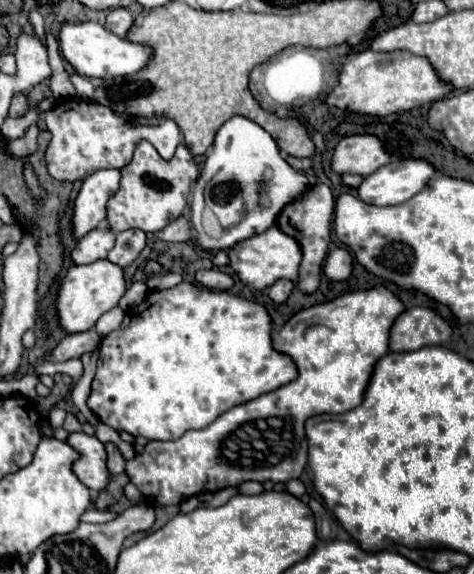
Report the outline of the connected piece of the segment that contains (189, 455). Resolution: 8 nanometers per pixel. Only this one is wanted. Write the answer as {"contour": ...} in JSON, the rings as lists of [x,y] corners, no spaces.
{"contour":[[[374,287],[374,289],[368,289],[368,291],[352,291],[352,293],[346,293],[334,301],[328,301],[328,303],[322,303],[322,305],[314,305],[314,307],[308,307],[308,309],[302,309],[298,311],[296,315],[292,315],[286,325],[276,331],[272,335],[272,347],[278,351],[278,353],[284,353],[288,357],[292,357],[292,361],[296,363],[298,367],[298,377],[270,393],[264,393],[248,403],[242,403],[238,407],[232,407],[230,411],[222,413],[214,423],[210,423],[208,427],[204,429],[198,429],[198,431],[186,431],[180,439],[176,441],[148,441],[146,447],[144,447],[144,453],[142,455],[136,455],[134,459],[126,461],[126,475],[130,477],[130,481],[140,489],[140,493],[144,495],[144,499],[150,503],[150,505],[160,505],[160,507],[166,507],[166,505],[178,505],[182,503],[184,499],[192,497],[192,495],[200,495],[200,493],[216,493],[224,487],[238,487],[240,483],[244,481],[258,481],[258,483],[266,483],[266,481],[272,481],[272,483],[288,483],[290,479],[298,479],[306,467],[306,459],[308,459],[308,441],[304,439],[304,421],[308,417],[314,417],[314,415],[320,415],[320,413],[342,413],[342,411],[350,411],[354,407],[358,407],[358,403],[362,403],[362,395],[366,391],[366,383],[370,381],[370,375],[372,375],[372,367],[374,363],[386,355],[388,351],[388,333],[390,333],[390,327],[392,323],[396,321],[396,317],[404,311],[404,305],[398,297],[394,297],[386,287]]]}

